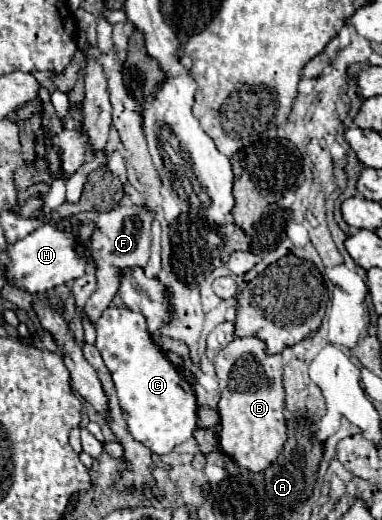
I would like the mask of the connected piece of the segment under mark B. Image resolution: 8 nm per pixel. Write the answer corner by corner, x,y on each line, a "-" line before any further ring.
233,338
217,356
215,356
215,372
219,380
219,450
231,456
239,468
247,472
263,472
267,470
283,450
283,442
287,440
287,422
285,422
285,388
281,382
283,364
281,354
267,356
265,344
257,338

